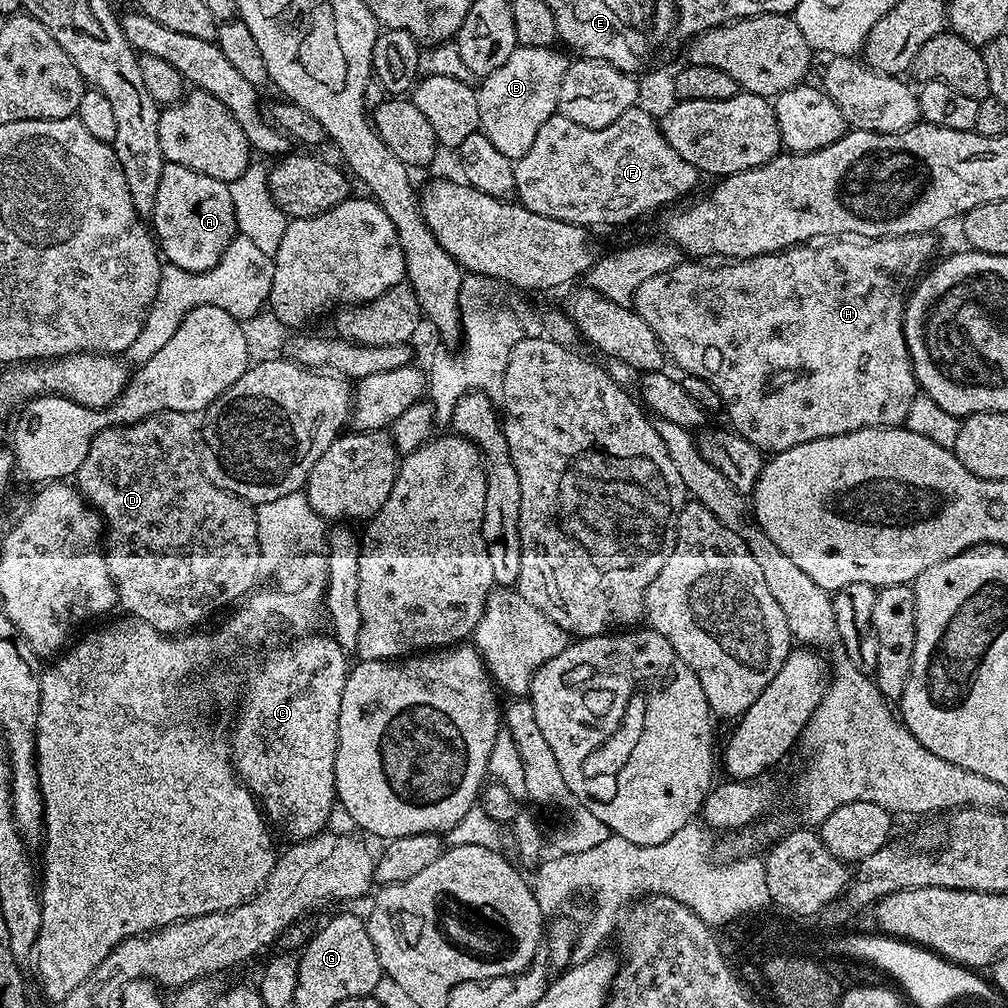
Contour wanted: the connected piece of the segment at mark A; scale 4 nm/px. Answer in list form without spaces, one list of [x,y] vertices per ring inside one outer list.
[[[165,163],[162,178],[158,181],[158,194],[154,197],[150,228],[158,241],[159,251],[167,263],[187,272],[205,272],[218,266],[226,246],[230,246],[230,242],[238,235],[234,218],[234,202],[230,202],[227,183],[218,178],[210,178],[206,174],[198,174],[198,170],[190,170],[186,166]]]

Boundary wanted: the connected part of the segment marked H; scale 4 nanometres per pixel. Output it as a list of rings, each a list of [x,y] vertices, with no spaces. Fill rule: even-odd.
[[[915,232],[909,236],[882,236],[879,240],[865,239],[863,242],[857,242],[852,238],[836,238],[831,242],[824,242],[821,248],[812,249],[812,246],[797,246],[795,248],[786,248],[782,252],[774,252],[766,256],[752,256],[748,260],[736,260],[735,262],[724,262],[721,268],[707,268],[704,262],[681,262],[676,267],[666,270],[662,274],[654,274],[654,278],[646,278],[646,282],[642,282],[642,286],[638,286],[636,291],[636,299],[634,307],[636,312],[642,318],[646,318],[646,326],[650,326],[650,330],[654,330],[654,334],[658,338],[658,342],[664,348],[665,357],[669,361],[672,360],[681,368],[681,373],[689,376],[697,376],[703,380],[708,380],[710,386],[714,386],[714,390],[718,390],[720,402],[723,411],[728,411],[727,423],[730,425],[731,431],[736,432],[742,438],[746,438],[746,442],[750,442],[753,446],[760,449],[765,454],[775,454],[785,452],[794,446],[802,446],[802,442],[814,442],[818,438],[830,438],[831,436],[841,436],[847,432],[854,430],[862,430],[863,428],[895,428],[903,425],[906,414],[910,410],[910,402],[918,394],[918,385],[916,375],[912,369],[912,360],[908,357],[908,347],[904,341],[904,301],[906,299],[906,287],[904,284],[911,285],[929,267],[932,255],[936,252],[935,235],[927,232]]]

